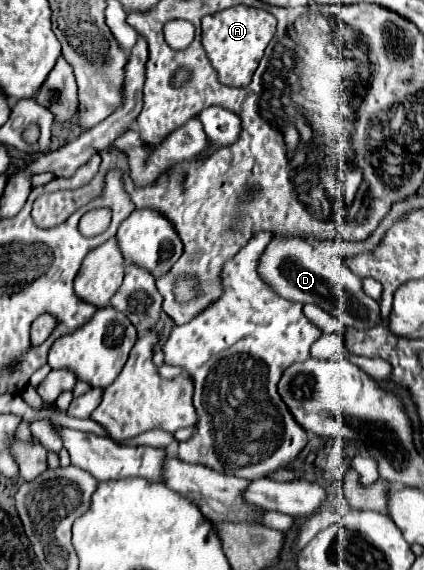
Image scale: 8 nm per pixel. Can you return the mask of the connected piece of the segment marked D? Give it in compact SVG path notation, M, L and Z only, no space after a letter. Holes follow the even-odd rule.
M275 237L261 259L259 273L263 279L285 299L299 301L299 303L315 303L333 317L337 317L343 325L355 327L355 329L371 329L379 325L379 303L365 295L361 287L361 277L355 275L345 263L341 265L337 261L331 263L329 259L321 257L307 241L303 239L285 239ZM331 275L331 277L329 277Z

